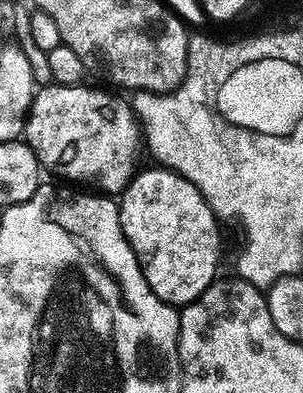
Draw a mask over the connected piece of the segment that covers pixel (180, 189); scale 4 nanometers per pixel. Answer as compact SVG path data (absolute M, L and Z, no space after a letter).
M153 167L143 172L141 169L120 194L120 226L140 262L148 286L152 286L152 294L165 304L185 306L200 298L219 275L220 222L192 182L169 168Z

